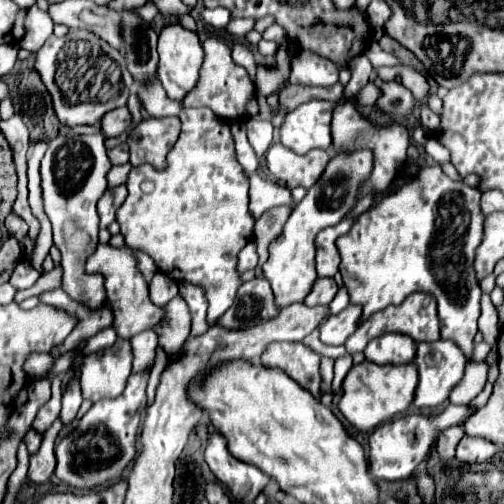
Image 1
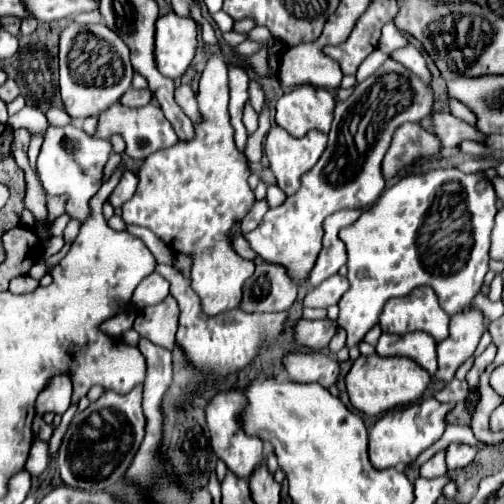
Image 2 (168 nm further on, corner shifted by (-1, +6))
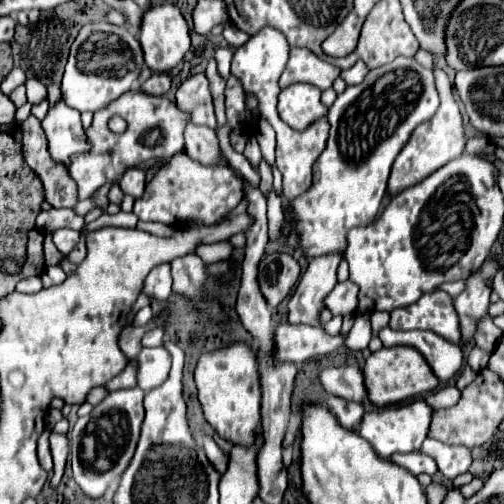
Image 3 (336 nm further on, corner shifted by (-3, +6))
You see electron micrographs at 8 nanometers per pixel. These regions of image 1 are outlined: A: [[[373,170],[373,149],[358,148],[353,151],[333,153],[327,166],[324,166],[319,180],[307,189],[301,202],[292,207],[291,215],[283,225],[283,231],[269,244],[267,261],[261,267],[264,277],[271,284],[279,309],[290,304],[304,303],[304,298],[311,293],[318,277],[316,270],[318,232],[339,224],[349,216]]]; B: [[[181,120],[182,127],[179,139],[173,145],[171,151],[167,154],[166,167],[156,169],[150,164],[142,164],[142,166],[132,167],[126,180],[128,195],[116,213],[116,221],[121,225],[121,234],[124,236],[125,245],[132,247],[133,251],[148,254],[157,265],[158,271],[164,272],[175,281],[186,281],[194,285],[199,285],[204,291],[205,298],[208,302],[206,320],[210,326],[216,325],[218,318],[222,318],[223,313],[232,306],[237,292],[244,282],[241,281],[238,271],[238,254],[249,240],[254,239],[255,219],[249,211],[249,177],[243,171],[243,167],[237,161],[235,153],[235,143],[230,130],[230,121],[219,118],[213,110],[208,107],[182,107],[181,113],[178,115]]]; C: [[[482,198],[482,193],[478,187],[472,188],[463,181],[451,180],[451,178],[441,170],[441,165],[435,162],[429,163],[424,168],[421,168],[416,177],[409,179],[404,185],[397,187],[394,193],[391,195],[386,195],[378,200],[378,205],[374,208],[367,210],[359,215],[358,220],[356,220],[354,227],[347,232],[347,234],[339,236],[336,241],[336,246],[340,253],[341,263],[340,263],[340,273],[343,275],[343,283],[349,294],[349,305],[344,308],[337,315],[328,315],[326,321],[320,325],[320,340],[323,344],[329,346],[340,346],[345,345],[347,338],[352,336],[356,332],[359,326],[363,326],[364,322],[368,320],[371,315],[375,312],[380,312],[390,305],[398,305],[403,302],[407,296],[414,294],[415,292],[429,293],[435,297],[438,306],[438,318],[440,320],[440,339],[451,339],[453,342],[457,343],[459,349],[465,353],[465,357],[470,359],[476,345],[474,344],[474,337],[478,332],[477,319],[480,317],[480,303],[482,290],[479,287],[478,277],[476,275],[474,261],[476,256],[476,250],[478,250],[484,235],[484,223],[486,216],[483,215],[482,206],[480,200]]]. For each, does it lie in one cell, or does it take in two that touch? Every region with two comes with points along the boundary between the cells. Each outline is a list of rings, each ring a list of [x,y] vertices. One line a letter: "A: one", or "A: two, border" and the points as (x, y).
A: one
B: one
C: two, border (349, 305), (356, 305), (360, 309), (361, 312), (357, 323), (359, 325)

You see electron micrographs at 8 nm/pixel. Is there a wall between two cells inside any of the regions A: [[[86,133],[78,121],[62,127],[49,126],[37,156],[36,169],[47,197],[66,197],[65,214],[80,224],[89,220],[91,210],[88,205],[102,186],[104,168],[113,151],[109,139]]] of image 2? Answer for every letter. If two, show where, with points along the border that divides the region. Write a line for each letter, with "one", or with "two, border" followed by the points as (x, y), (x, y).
A: one

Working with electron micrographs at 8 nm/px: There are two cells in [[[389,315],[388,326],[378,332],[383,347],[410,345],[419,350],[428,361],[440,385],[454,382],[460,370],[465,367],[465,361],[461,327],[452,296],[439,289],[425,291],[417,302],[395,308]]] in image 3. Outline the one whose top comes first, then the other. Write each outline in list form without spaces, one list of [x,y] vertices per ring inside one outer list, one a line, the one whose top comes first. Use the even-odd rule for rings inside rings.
[[[439,289],[425,291],[417,302],[398,307],[389,313],[388,327],[395,331],[434,332],[442,339],[461,343],[459,317],[450,294]]]
[[[386,326],[378,332],[378,338],[383,347],[410,345],[419,350],[428,361],[440,385],[454,382],[460,370],[465,367],[463,344],[448,342],[434,332],[395,331]]]

